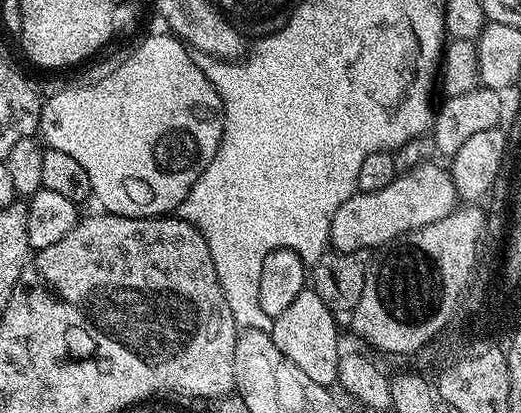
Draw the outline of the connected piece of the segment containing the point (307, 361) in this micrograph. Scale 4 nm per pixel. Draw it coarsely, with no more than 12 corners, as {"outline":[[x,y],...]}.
{"outline":[[305,287],[271,323],[313,383],[339,380],[336,314]]}

